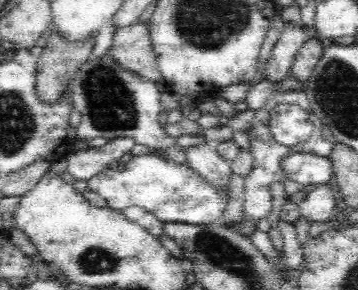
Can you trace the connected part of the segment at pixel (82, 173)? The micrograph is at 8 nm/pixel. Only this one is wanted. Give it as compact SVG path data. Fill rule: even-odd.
M119 137L100 147L72 151L65 158L68 164L66 170L75 180L88 181L105 167L117 165L118 160L129 154L135 144L135 139Z

